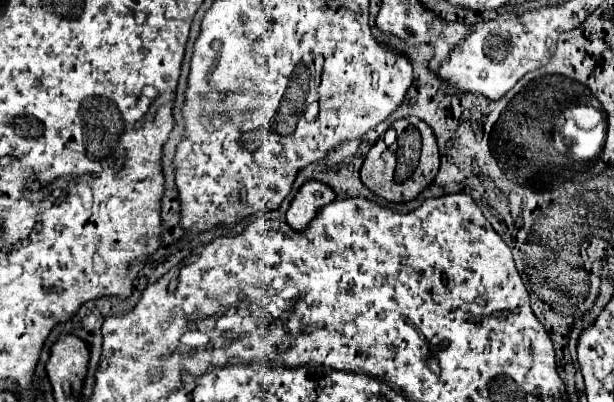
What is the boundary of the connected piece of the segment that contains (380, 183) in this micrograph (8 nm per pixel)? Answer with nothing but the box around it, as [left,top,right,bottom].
[361,118,439,202]

